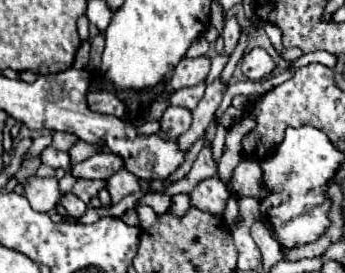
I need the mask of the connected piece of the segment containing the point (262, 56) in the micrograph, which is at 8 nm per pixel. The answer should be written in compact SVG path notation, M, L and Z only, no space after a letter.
M255 47L243 57L243 75L251 81L261 81L263 77L269 77L275 71L275 59L263 49Z

